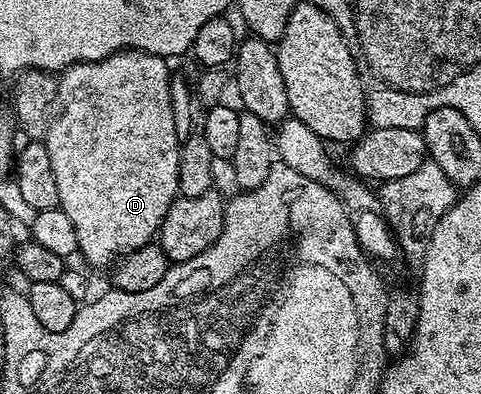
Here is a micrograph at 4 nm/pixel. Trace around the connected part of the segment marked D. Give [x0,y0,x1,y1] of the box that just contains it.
[44,49,180,268]

